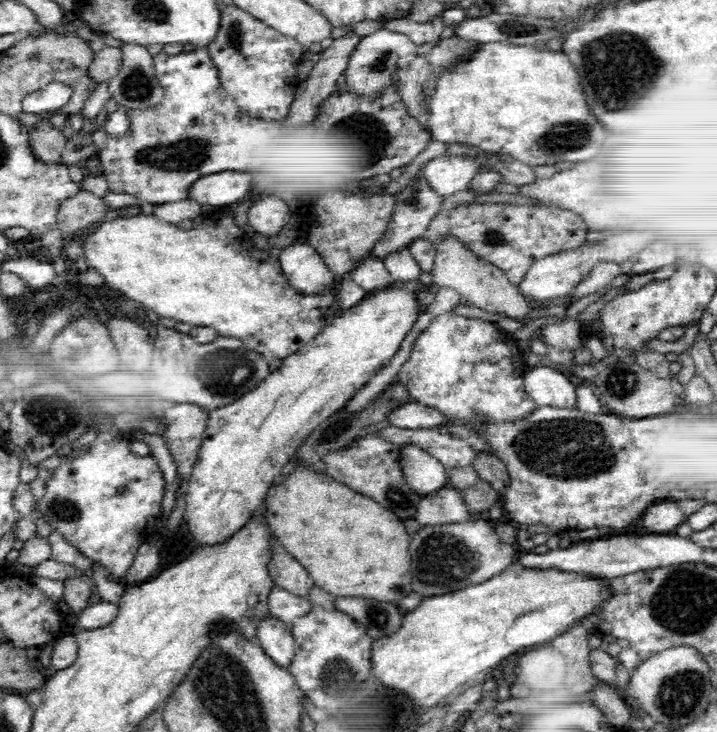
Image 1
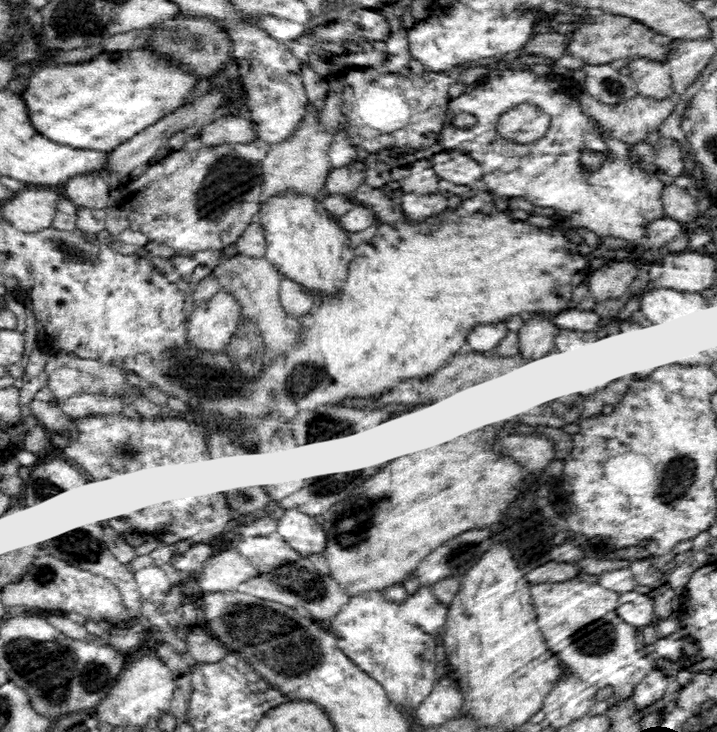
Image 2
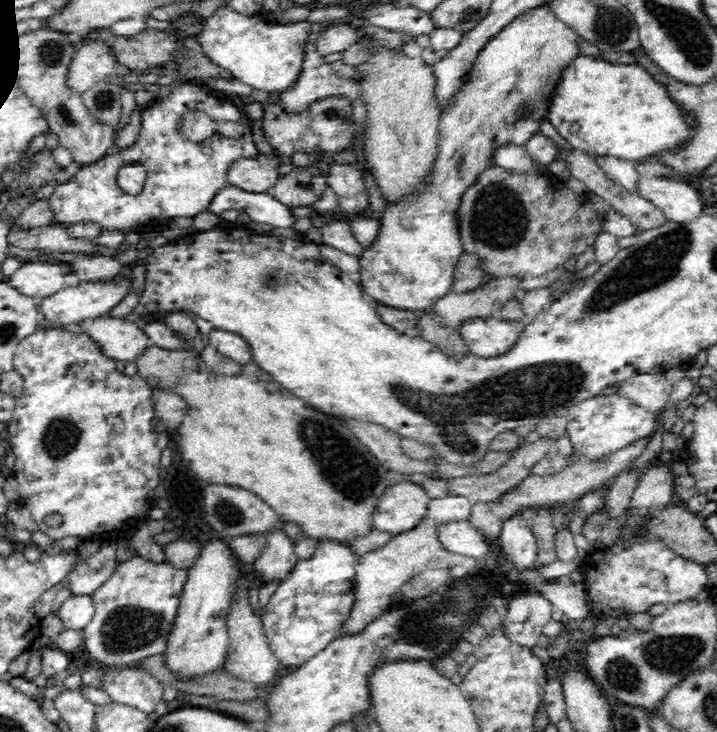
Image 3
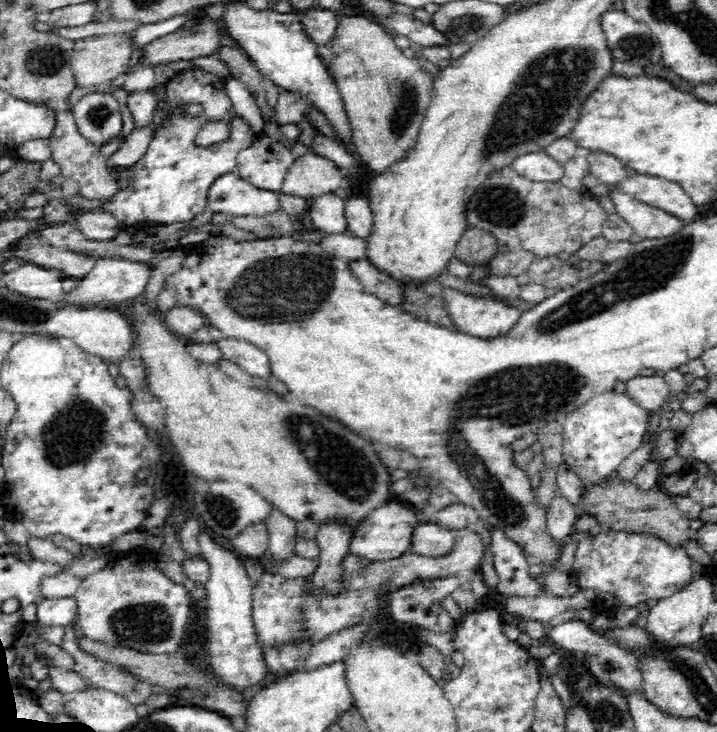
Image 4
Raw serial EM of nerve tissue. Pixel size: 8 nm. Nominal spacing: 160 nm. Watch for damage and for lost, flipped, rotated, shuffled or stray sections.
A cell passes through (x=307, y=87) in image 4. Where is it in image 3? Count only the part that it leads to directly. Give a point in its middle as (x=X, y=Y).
(x=266, y=57)

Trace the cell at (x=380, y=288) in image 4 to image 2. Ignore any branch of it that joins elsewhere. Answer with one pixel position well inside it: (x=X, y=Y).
(x=295, y=300)

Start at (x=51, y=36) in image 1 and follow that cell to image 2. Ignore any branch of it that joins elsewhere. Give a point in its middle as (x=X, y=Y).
(x=604, y=39)

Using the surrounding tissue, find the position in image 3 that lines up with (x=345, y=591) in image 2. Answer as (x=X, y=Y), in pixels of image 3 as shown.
(x=366, y=557)

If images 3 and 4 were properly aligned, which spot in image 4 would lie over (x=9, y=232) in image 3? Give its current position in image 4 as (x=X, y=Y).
(x=3, y=237)

